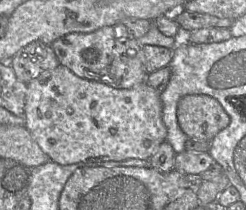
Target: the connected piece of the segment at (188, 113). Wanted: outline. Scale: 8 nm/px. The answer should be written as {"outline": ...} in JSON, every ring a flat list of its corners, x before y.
{"outline":[[204,94,183,96,178,102,177,118,188,138,210,142,230,123,230,117,219,101]]}

